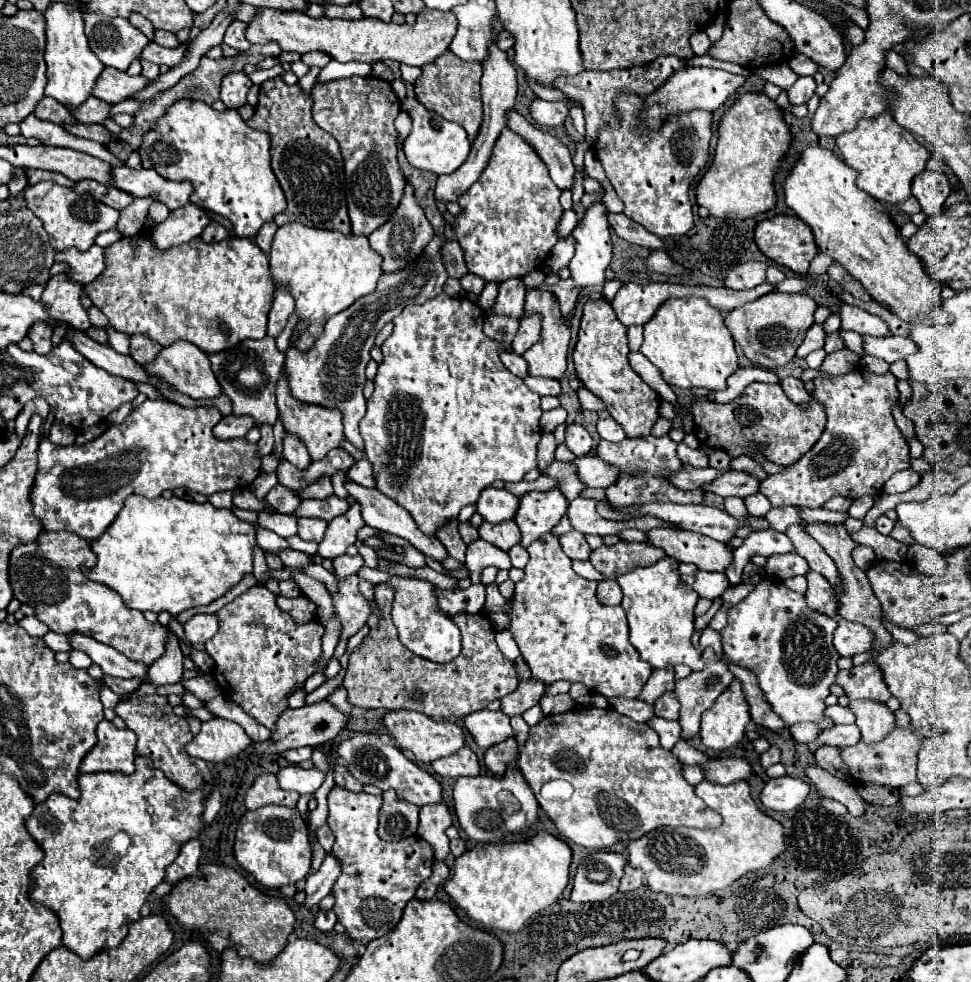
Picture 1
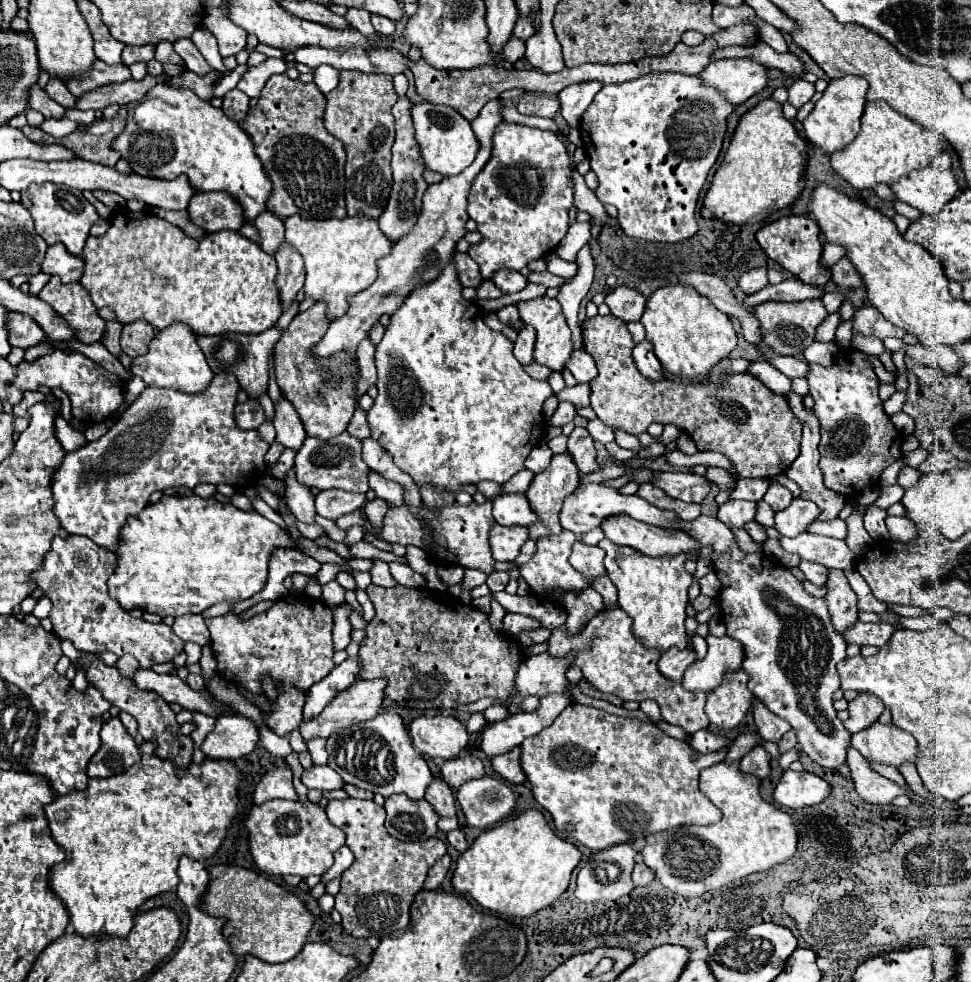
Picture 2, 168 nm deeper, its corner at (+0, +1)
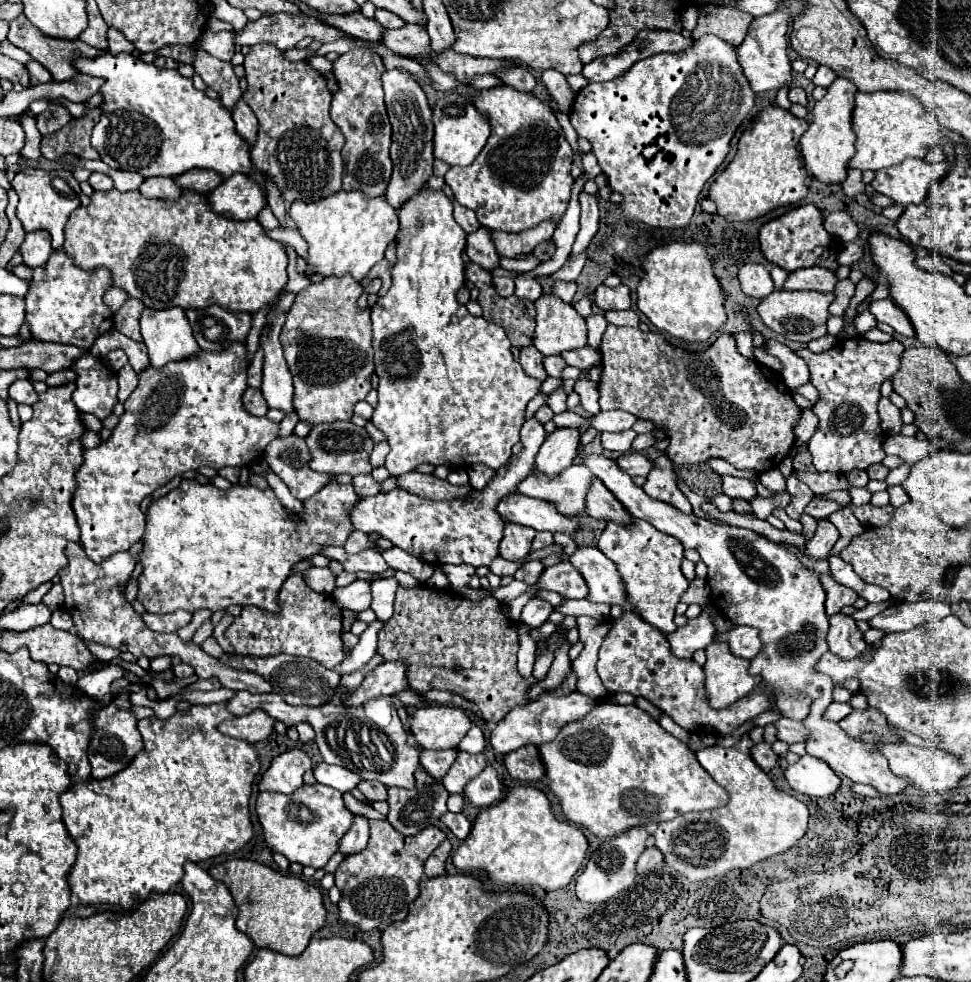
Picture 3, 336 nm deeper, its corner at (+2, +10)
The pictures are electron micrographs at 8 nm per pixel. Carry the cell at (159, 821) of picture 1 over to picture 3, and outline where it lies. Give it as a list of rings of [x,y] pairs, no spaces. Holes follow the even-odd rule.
[[[214,703],[214,705],[192,705],[188,711],[184,713],[176,713],[166,721],[160,721],[156,717],[148,717],[138,721],[138,731],[144,739],[144,749],[132,759],[132,763],[122,769],[120,773],[106,777],[106,779],[90,779],[86,783],[76,781],[66,793],[60,795],[60,805],[62,805],[62,821],[70,833],[70,837],[74,839],[76,847],[78,847],[78,857],[76,863],[72,865],[70,873],[68,873],[68,885],[72,895],[76,895],[80,899],[80,905],[116,905],[122,909],[132,909],[132,905],[136,901],[144,901],[150,893],[166,893],[172,885],[182,881],[182,873],[184,873],[184,863],[186,861],[204,861],[210,857],[216,857],[220,853],[232,853],[240,847],[244,847],[250,837],[252,837],[252,825],[250,825],[250,809],[248,809],[248,801],[250,801],[250,791],[252,791],[252,781],[254,775],[260,769],[260,761],[256,751],[252,749],[250,743],[246,741],[238,741],[232,737],[226,737],[222,733],[218,733],[218,725],[226,719],[230,719],[232,713],[228,713],[224,703]]]

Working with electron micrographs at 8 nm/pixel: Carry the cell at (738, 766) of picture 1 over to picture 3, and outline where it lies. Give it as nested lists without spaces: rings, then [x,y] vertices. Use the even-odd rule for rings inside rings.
[[[762,741],[762,743],[758,743],[758,745],[754,745],[752,747],[752,759],[754,759],[754,763],[756,765],[760,765],[766,773],[776,765],[776,759],[778,759],[778,755],[772,751],[772,747],[770,747],[770,743],[766,743],[766,741]]]

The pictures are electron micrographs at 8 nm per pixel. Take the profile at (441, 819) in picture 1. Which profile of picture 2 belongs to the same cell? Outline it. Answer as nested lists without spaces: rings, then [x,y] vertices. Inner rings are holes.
[[[436,776],[432,780],[432,784],[426,788],[426,796],[424,796],[440,816],[456,816],[456,800],[454,794],[450,790],[450,786]]]

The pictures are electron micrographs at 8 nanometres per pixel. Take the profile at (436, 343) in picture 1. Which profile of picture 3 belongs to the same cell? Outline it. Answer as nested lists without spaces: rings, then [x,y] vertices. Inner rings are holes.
[[[420,189],[408,203],[404,203],[404,209],[400,209],[398,213],[400,217],[400,231],[398,231],[398,261],[392,267],[392,287],[390,291],[380,297],[376,301],[376,305],[372,307],[370,319],[372,319],[372,329],[374,329],[374,339],[372,339],[372,347],[374,347],[374,365],[376,365],[376,375],[380,379],[378,383],[378,403],[374,407],[372,413],[372,423],[386,435],[386,441],[390,443],[392,451],[386,457],[384,467],[390,471],[390,475],[398,477],[404,475],[408,471],[414,471],[418,465],[422,463],[430,463],[430,465],[448,465],[448,467],[470,467],[470,465],[486,465],[490,469],[500,469],[508,463],[508,459],[512,457],[512,447],[520,441],[520,429],[526,421],[526,405],[528,401],[540,391],[542,381],[536,381],[532,377],[526,377],[524,369],[518,365],[518,361],[514,359],[512,351],[510,351],[510,341],[504,333],[504,327],[496,325],[496,323],[488,323],[484,317],[474,317],[468,313],[466,305],[462,305],[456,299],[456,293],[460,291],[460,287],[464,285],[464,259],[462,259],[462,251],[466,247],[466,233],[460,229],[460,225],[454,221],[452,217],[452,201],[440,191],[428,191],[428,189]]]

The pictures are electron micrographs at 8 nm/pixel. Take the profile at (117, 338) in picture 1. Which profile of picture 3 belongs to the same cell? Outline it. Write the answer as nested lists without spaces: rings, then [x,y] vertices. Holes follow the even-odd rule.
[[[146,307],[140,317],[140,332],[154,369],[160,369],[170,361],[184,361],[200,351],[186,313],[180,307],[162,311]]]

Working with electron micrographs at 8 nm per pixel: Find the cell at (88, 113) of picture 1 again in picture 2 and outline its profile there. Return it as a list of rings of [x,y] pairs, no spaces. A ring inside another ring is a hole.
[[[50,78],[48,86],[46,86],[46,94],[52,100],[56,100],[60,106],[64,106],[64,108],[72,108],[74,102],[76,102],[76,98],[66,90],[66,86],[62,84],[62,80],[58,80],[58,78]]]

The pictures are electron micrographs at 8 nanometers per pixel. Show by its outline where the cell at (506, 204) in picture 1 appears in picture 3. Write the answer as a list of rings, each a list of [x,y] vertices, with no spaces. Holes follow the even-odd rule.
[[[508,85],[496,87],[496,89],[482,89],[474,97],[474,105],[480,113],[488,117],[488,123],[492,125],[492,133],[488,137],[488,145],[480,151],[480,157],[468,167],[450,167],[446,173],[446,183],[450,185],[454,199],[476,211],[478,221],[488,229],[498,229],[506,233],[522,233],[528,231],[542,221],[550,221],[554,225],[560,223],[568,209],[568,201],[572,195],[574,177],[570,173],[572,167],[572,147],[568,145],[562,127],[556,121],[556,115],[552,109],[542,103],[538,97],[520,93]]]

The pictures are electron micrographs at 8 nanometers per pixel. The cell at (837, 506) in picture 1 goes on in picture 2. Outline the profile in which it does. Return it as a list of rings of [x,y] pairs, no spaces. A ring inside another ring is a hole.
[[[795,498],[790,502],[788,508],[776,512],[776,530],[782,536],[798,536],[802,532],[806,532],[808,524],[814,522],[820,516],[820,508],[804,498]]]

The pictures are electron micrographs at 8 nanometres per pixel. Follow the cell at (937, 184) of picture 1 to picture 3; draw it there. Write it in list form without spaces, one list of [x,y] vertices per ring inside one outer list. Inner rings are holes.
[[[906,159],[900,165],[876,171],[872,187],[906,207],[910,203],[924,203],[930,187],[946,177],[948,171],[948,161],[932,165],[926,159]]]

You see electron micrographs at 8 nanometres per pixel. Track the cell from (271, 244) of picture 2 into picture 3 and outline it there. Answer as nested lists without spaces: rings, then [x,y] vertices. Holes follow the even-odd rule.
[[[268,205],[262,209],[262,213],[256,217],[256,221],[258,221],[264,229],[276,229],[276,227],[278,227],[278,221],[276,221],[276,217],[272,215],[272,211],[270,211]]]

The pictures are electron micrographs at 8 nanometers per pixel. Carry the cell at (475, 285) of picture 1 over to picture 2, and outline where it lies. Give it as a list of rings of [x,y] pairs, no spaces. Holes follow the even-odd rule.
[[[484,280],[476,292],[478,292],[478,298],[500,298],[502,296],[502,292],[490,280]]]

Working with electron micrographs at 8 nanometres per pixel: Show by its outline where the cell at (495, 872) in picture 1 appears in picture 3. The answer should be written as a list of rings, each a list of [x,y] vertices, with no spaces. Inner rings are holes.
[[[514,787],[496,805],[480,811],[468,839],[452,857],[460,871],[484,871],[496,887],[516,891],[566,887],[586,855],[588,841],[572,823],[562,823],[550,809],[546,795],[534,787]]]

